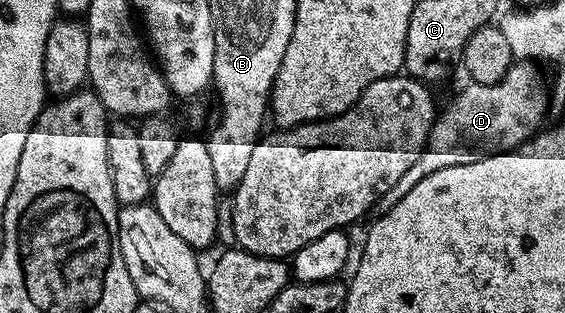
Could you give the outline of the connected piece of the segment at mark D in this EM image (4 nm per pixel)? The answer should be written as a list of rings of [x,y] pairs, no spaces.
[[[516,61],[506,77],[494,85],[465,82],[465,87],[457,93],[452,104],[437,114],[420,159],[410,165],[406,173],[402,173],[398,185],[394,185],[390,193],[380,198],[379,210],[387,213],[394,209],[394,205],[398,205],[398,201],[402,201],[402,197],[406,197],[406,193],[410,193],[418,181],[422,181],[422,177],[430,177],[430,173],[438,173],[438,169],[450,169],[450,165],[470,165],[503,151],[514,151],[527,143],[537,134],[541,126],[539,123],[548,111],[548,91],[544,88],[539,69],[531,62]]]

